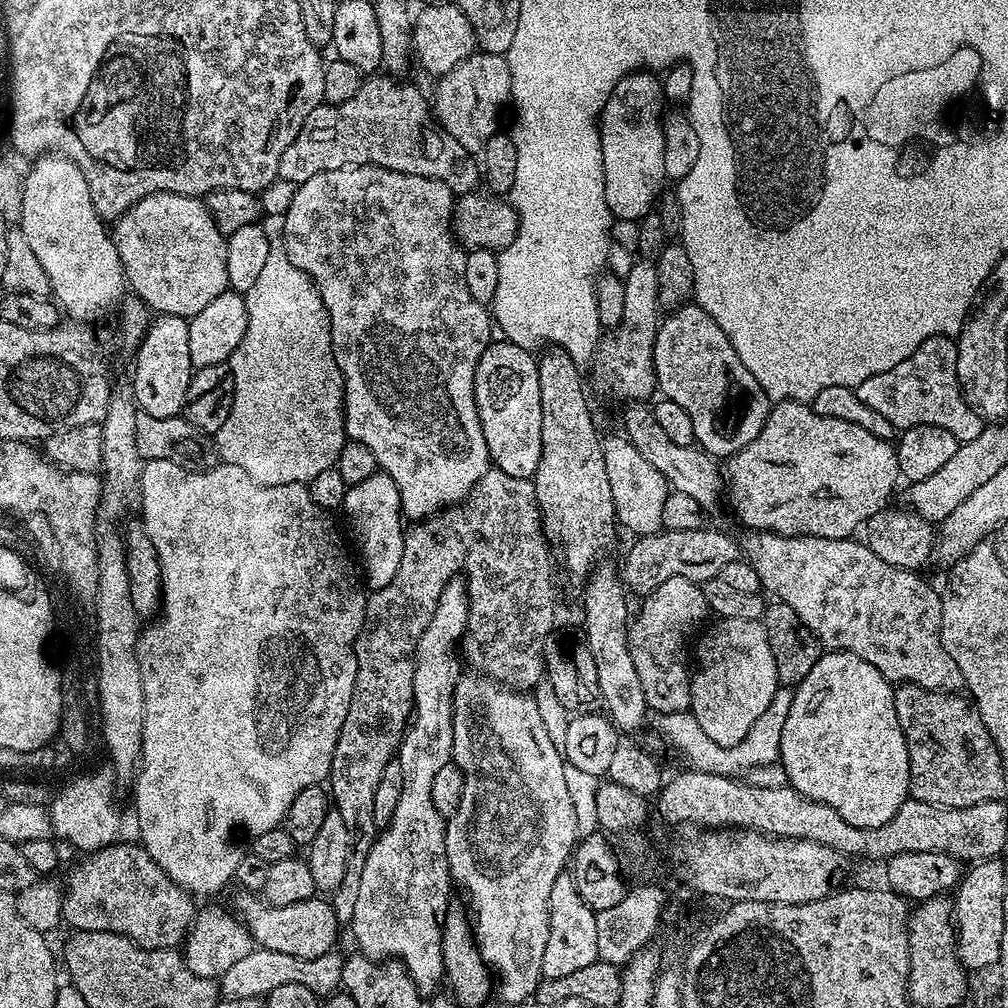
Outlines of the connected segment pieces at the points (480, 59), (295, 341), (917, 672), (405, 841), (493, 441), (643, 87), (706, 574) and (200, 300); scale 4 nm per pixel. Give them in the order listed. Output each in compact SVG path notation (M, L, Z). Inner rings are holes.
M473 51L471 56L454 66L454 70L439 77L435 84L434 116L439 127L463 148L473 154L479 154L484 149L484 143L501 127L500 111L503 110L504 104L506 108L512 94L507 59L489 52Z
M272 246L254 286L244 296L246 332L232 351L230 363L234 374L234 402L230 418L214 434L219 459L239 466L256 484L305 486L322 470L336 467L338 454L346 439L344 434L344 379L332 349L330 318L320 291L285 254L283 247Z
M749 531L747 535L744 544L742 540L742 552L758 574L761 589L765 593L773 592L779 603L790 606L790 610L798 614L800 621L816 635L825 649L853 652L897 685L917 684L923 688L934 688L937 692L955 693L964 688L964 676L940 641L941 593L937 589L935 592L926 581L919 580L915 571L882 562L878 554L871 552L867 544L856 538L835 540L754 531Z
M453 578L448 585L442 590L442 594L436 603L434 614L430 618L430 622L426 626L426 630L422 634L422 638L416 644L416 669L414 670L414 678L412 679L412 707L414 709L410 723L404 730L404 739L400 741L400 750L398 753L398 763L402 766L402 794L398 794L398 806L394 809L394 818L388 820L383 830L371 841L368 853L364 859L362 866L362 874L358 882L358 903L354 906L354 914L350 921L352 927L352 936L356 939L356 944L363 955L368 956L371 960L379 960L381 962L399 962L404 965L408 972L408 976L416 983L416 988L420 992L421 997L428 998L439 989L439 984L445 979L444 974L444 955L442 954L442 938L444 933L442 925L444 917L449 911L448 891L453 891L454 881L452 875L448 872L448 859L446 858L446 830L444 825L446 818L442 814L438 814L438 810L432 801L432 791L434 790L434 774L438 774L438 770L442 770L442 766L446 766L452 759L452 744L458 738L457 729L452 722L452 714L454 705L452 705L452 695L456 692L456 679L460 676L460 660L456 657L456 643L466 636L466 629L470 623L468 614L468 590L465 581L460 578Z
M507 342L496 343L489 343L488 349L480 355L472 379L478 418L488 447L488 459L495 467L510 474L510 478L532 480L542 458L542 398L538 390L538 360L527 348Z
M648 70L632 72L624 76L614 86L614 90L608 95L608 101L604 109L600 111L600 149L602 150L602 162L604 163L604 189L606 190L606 202L617 221L633 220L639 222L653 211L658 197L666 184L662 158L664 157L664 121L662 117L666 112L666 101L661 91L661 81L654 78Z
M707 526L677 532L661 530L653 536L637 536L631 542L633 544L629 546L628 553L624 556L624 568L622 564L622 579L629 593L653 592L669 578L686 578L697 582L714 580L719 577L726 562L738 559L737 541L735 544L726 533L715 532Z
M155 192L138 201L129 212L120 215L110 235L118 250L120 265L124 267L127 287L131 291L133 288L135 299L143 300L153 313L191 318L206 310L206 305L214 302L218 294L229 291L226 266L228 241L225 233L218 230L203 199Z

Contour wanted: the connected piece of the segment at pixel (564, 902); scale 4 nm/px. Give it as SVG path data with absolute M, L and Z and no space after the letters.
M561 874L554 882L554 890L550 890L548 903L548 937L546 938L546 954L542 954L542 977L545 980L562 978L565 974L574 974L574 970L582 970L590 966L598 958L598 927L595 925L596 912L587 904L576 889L573 877Z

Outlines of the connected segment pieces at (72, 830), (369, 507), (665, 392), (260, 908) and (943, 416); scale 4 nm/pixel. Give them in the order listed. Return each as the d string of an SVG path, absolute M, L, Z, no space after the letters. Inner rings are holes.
M110 766L106 770L82 774L68 781L55 791L48 805L53 835L86 854L115 843L119 837L120 814L112 796L112 780L117 777L116 769Z
M377 470L371 472L365 480L351 485L344 495L343 512L348 519L348 528L352 531L352 540L360 551L359 563L362 565L367 587L372 590L384 588L390 582L390 578L398 574L398 562L402 562L402 546L406 531L400 510L398 486L394 486L394 478Z
M695 302L673 308L660 321L652 351L652 365L656 371L659 395L670 402L678 402L694 426L694 441L709 456L727 458L750 446L766 418L770 401L758 386L754 374L742 366L742 358L734 354L730 338L722 334L722 326L706 314Z
M241 891L236 900L235 915L248 928L248 933L259 947L294 954L294 958L318 958L337 947L336 935L342 922L334 914L331 903L324 898L290 902L290 906L274 906L259 895Z
M932 336L922 342L922 346L918 346L918 350L910 354L910 358L898 362L898 366L888 372L874 374L874 378L866 378L866 382L859 384L855 390L858 398L862 398L866 406L870 406L870 410L878 410L878 414L882 414L882 418L886 418L898 430L912 428L915 424L942 426L942 430L950 430L950 434L954 434L954 438L961 444L968 444L978 438L978 434L982 434L986 426L984 417L978 415L966 402L956 373L956 340L947 336Z

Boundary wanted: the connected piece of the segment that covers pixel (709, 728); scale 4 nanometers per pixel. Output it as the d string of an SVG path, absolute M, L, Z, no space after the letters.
M723 618L715 621L717 624L705 634L699 637L700 645L695 645L694 660L700 665L695 665L692 677L692 707L690 709L694 718L701 727L702 734L717 749L734 748L746 734L750 734L750 726L766 714L766 706L774 698L778 687L776 679L776 667L774 666L774 654L770 650L770 642L766 638L766 630L763 623L758 620L747 620L746 618Z

